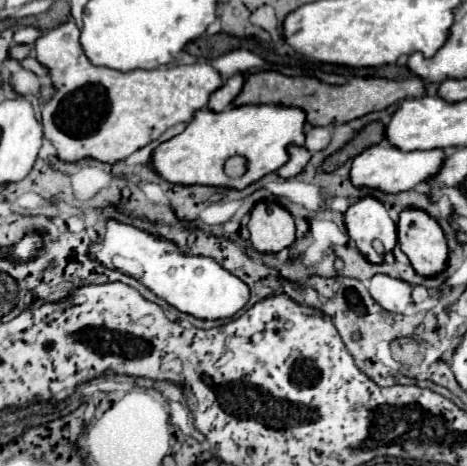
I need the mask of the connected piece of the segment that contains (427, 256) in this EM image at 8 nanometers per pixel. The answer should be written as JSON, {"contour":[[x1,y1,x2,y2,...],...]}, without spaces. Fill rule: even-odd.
{"contour":[[403,210,397,222,397,238,419,276,437,276,447,266,447,240,437,224,423,210]]}

